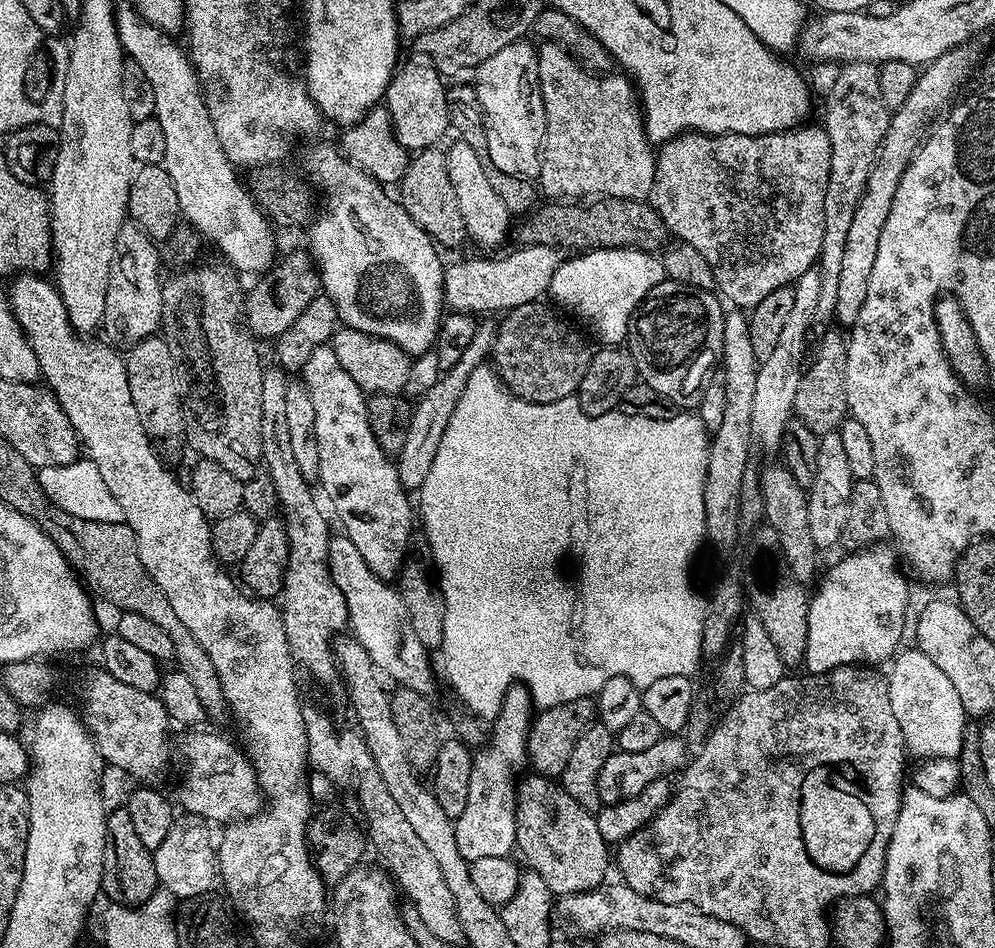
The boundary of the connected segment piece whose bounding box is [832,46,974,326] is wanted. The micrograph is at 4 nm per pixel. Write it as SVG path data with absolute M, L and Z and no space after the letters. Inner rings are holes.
M961 46L923 65L914 82L914 90L910 90L906 102L902 102L902 106L898 106L891 113L888 129L868 175L866 190L858 202L858 210L854 210L854 219L850 222L850 231L842 257L842 271L838 273L838 296L834 298L832 311L835 322L844 326L858 322L858 314L866 303L866 289L870 286L870 270L874 270L874 258L878 256L878 238L882 238L882 226L886 226L890 206L894 206L894 194L898 194L898 182L902 182L902 174L916 156L930 125L957 99L956 91L971 74L974 68L974 56L969 50L969 47Z

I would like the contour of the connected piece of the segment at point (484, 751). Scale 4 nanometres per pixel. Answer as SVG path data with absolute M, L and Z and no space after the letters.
M520 682L511 684L496 719L491 721L490 742L475 749L470 770L470 799L466 802L466 810L462 810L455 821L458 849L469 862L480 858L507 857L516 848L516 775L529 767L528 732L532 729L533 719L534 701L527 687Z

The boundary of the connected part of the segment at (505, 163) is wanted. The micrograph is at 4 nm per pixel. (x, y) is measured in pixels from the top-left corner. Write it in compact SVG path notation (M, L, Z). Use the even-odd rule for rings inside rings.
M527 39L516 40L486 58L474 69L474 87L495 143L508 147L495 149L498 170L511 176L536 178L540 174L540 147L544 145L544 99L538 78L538 52L528 43Z

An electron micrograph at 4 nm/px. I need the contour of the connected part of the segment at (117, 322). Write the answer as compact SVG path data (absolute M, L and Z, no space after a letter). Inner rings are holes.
M131 222L125 223L116 243L110 270L110 286L106 286L103 323L109 324L116 331L117 338L125 340L125 345L128 346L139 344L147 336L157 335L162 328L162 290L164 285L162 275L160 276L160 252L156 248L159 248L157 241L151 240L138 225Z

